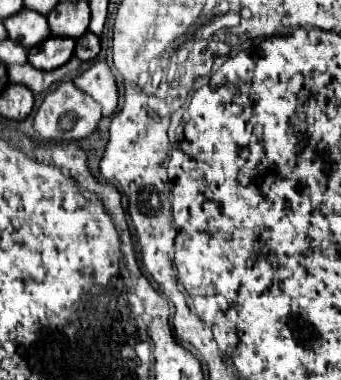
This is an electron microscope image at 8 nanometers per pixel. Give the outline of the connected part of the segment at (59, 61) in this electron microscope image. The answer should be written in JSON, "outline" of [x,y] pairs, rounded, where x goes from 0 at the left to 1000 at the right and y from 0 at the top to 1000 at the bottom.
{"outline":[[[147,95],[88,126],[82,163],[117,184],[158,184],[211,153],[217,121],[223,121],[223,105],[211,100]]]}

